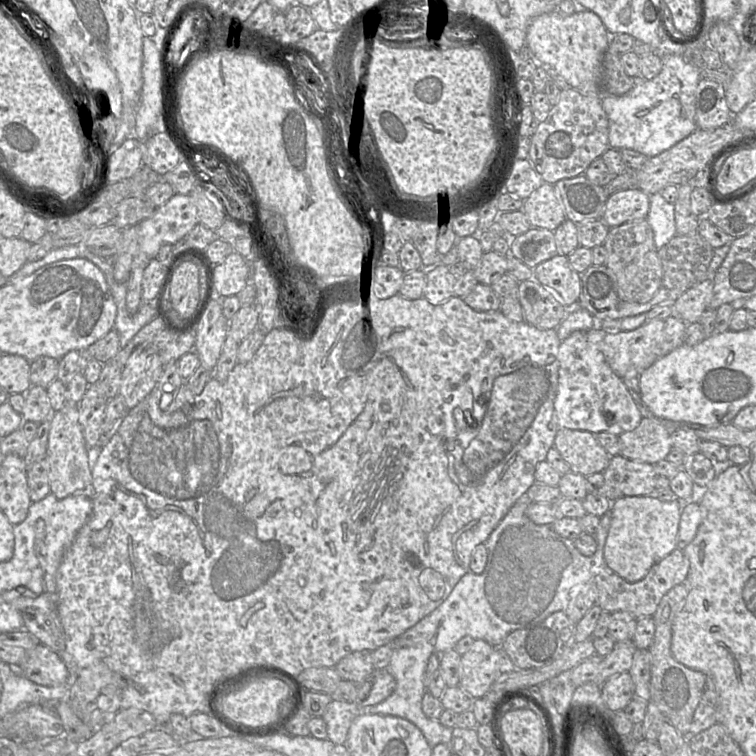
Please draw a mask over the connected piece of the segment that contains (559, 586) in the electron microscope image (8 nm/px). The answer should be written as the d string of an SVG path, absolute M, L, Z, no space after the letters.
M526 496L519 499L483 543L488 550L483 572L466 573L439 607L391 640L395 645L387 669L395 678L395 689L384 701L362 707L362 713L409 720L421 730L431 748L439 743L448 743L453 728L443 726L438 719L428 718L422 710L430 656L454 649L465 636L500 647L511 632L539 623L557 611L564 611L571 591L592 581L600 573L606 565L604 545L597 545L592 556L584 556L573 540L559 535L551 525L539 525L530 520L526 515L529 504Z

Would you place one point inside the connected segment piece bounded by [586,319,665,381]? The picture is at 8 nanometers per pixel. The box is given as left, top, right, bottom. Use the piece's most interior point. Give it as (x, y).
(629, 353)

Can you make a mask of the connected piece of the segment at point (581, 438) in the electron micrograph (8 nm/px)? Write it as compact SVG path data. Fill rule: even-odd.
M559 429L553 447L568 462L571 471L585 477L603 473L611 459L589 431Z

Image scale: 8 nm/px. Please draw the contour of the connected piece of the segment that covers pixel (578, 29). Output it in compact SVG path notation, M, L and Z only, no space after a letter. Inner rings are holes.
M584 10L571 15L552 12L532 21L527 33L527 43L535 56L545 65L553 67L570 87L587 95L603 95L602 63L610 36L600 17L592 11Z

